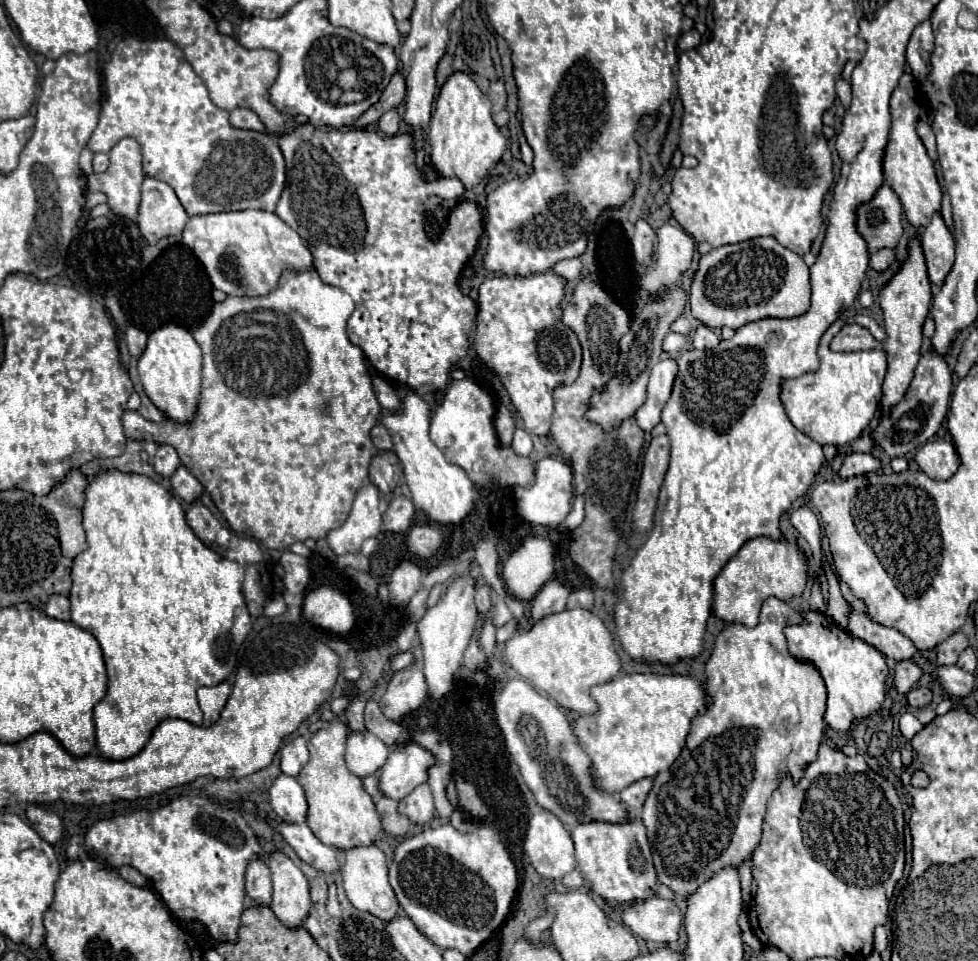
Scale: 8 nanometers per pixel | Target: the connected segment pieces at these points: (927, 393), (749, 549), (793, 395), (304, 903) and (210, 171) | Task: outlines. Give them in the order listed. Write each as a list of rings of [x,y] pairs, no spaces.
[[[928,350],[922,354],[914,378],[904,394],[904,398],[896,404],[896,408],[892,408],[890,418],[884,418],[878,422],[878,426],[874,428],[872,436],[876,438],[876,446],[882,448],[888,456],[896,458],[896,456],[904,456],[914,448],[920,448],[922,444],[926,444],[942,426],[942,420],[948,412],[948,400],[950,400],[950,392],[952,392],[952,372],[946,364],[946,356],[938,354],[936,350]]]
[[[752,538],[748,540],[734,558],[722,568],[714,580],[714,614],[724,622],[738,622],[744,626],[756,626],[762,602],[770,596],[790,600],[802,596],[808,582],[808,560],[804,550],[796,542]]]
[[[856,314],[852,318],[836,320],[822,336],[818,346],[820,368],[818,372],[804,374],[796,380],[786,380],[782,388],[782,402],[786,406],[792,424],[810,436],[814,442],[826,446],[846,446],[856,440],[874,420],[878,410],[878,400],[882,392],[882,380],[886,374],[886,354],[882,350],[860,350],[860,352],[832,352],[830,342],[846,324],[858,324],[870,330],[876,340],[884,340],[886,332],[872,318]]]
[[[274,852],[270,856],[270,872],[274,882],[274,898],[270,908],[284,926],[296,930],[312,912],[308,880],[282,852]]]
[[[124,38],[104,66],[104,84],[106,102],[102,104],[98,126],[88,142],[92,152],[110,152],[118,140],[134,138],[142,146],[144,174],[172,186],[188,216],[238,212],[246,208],[276,210],[286,182],[286,164],[278,138],[268,132],[234,128],[228,122],[228,112],[208,98],[204,80],[192,70],[184,52],[172,40]]]

